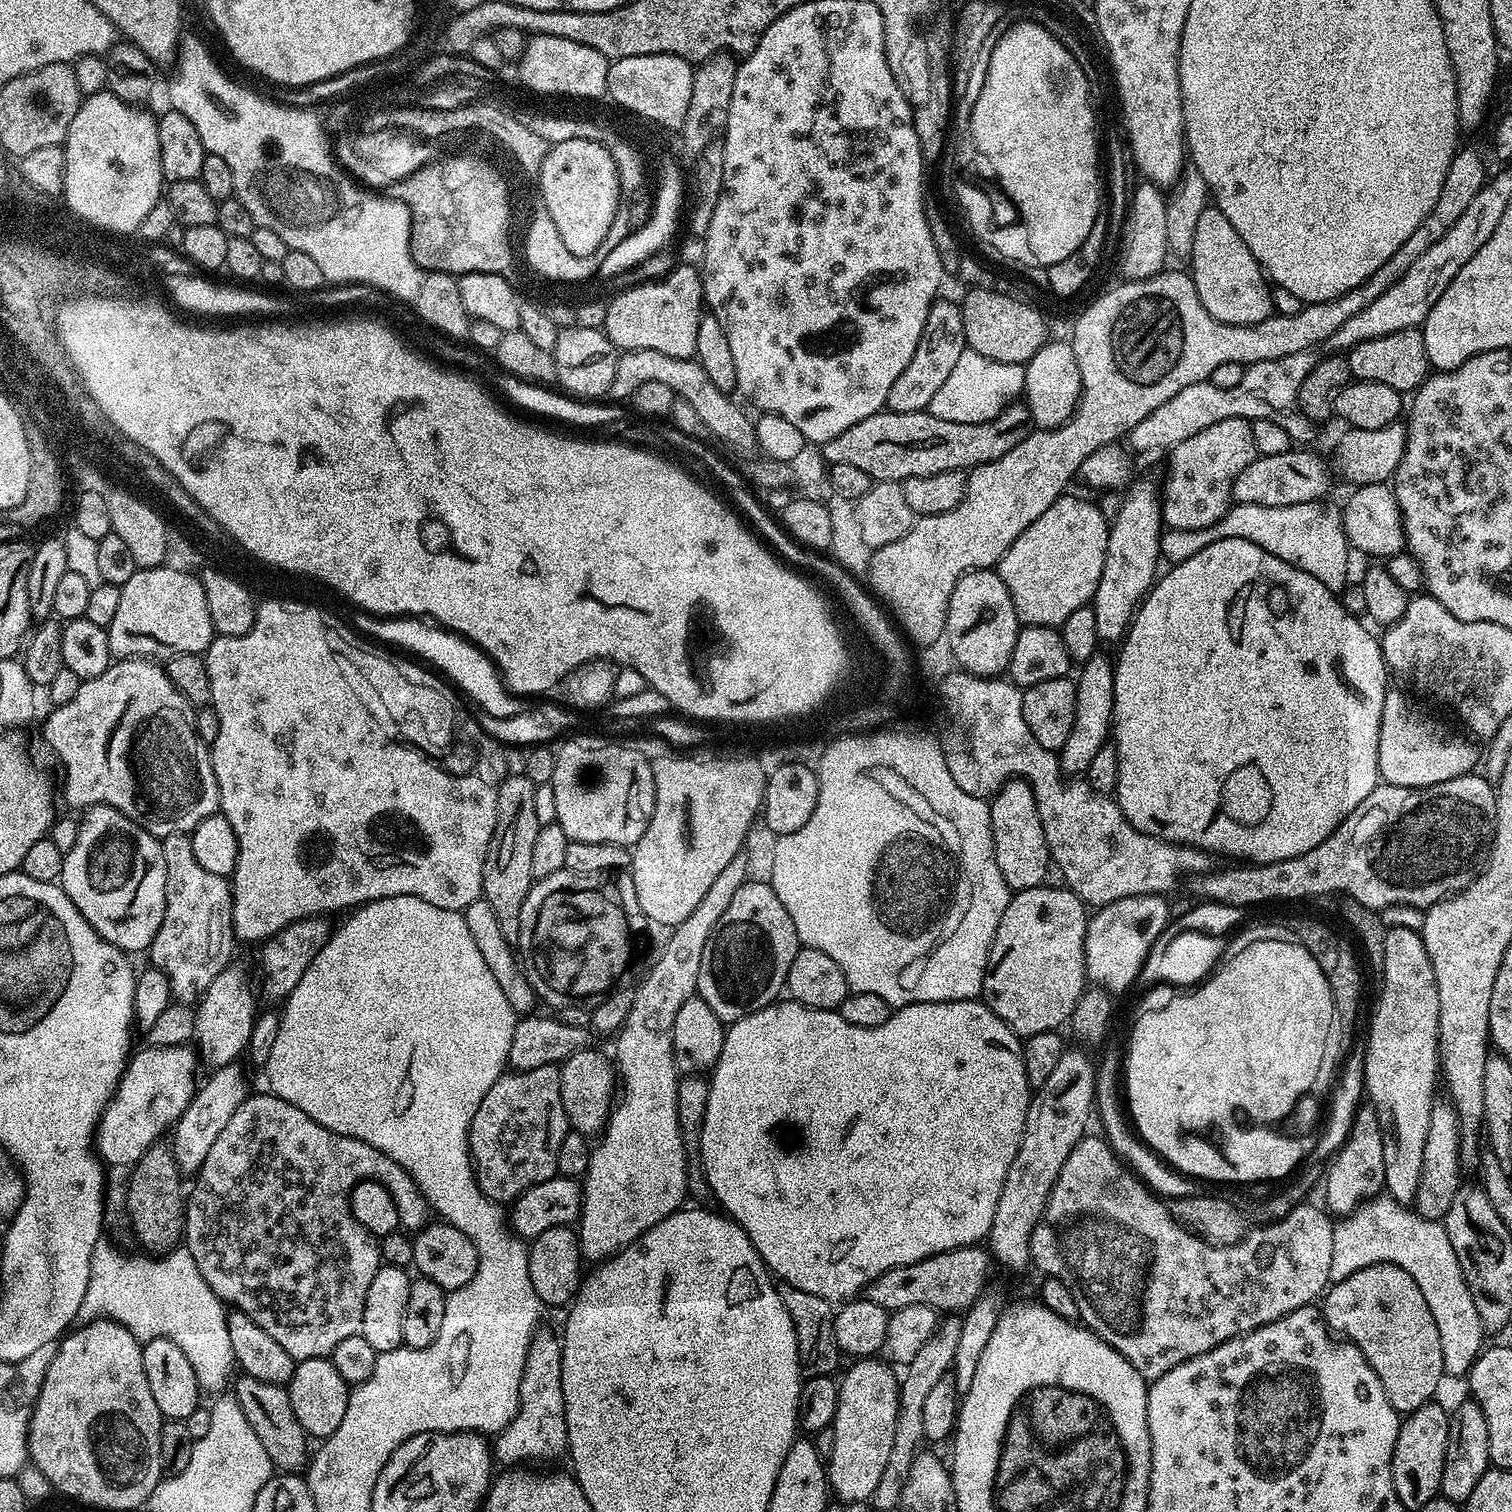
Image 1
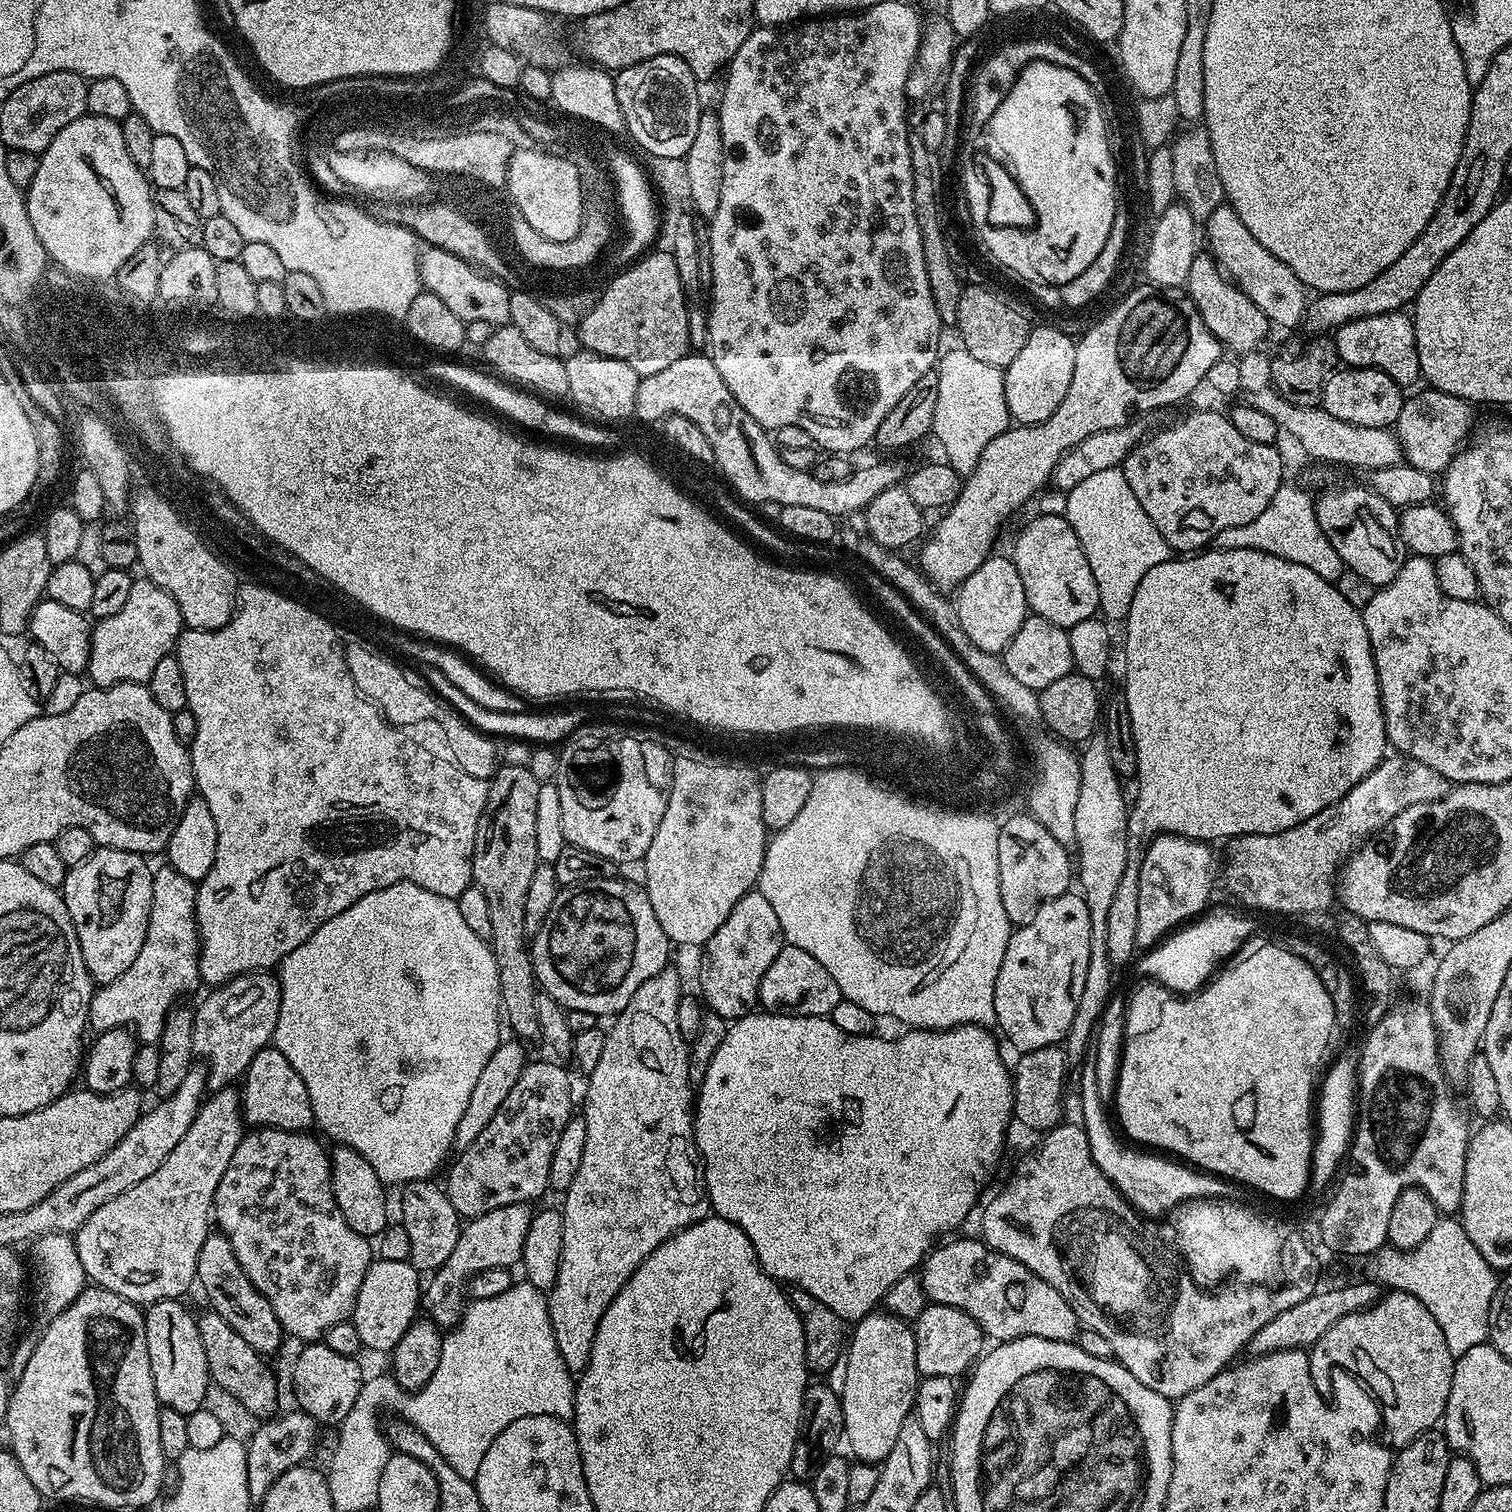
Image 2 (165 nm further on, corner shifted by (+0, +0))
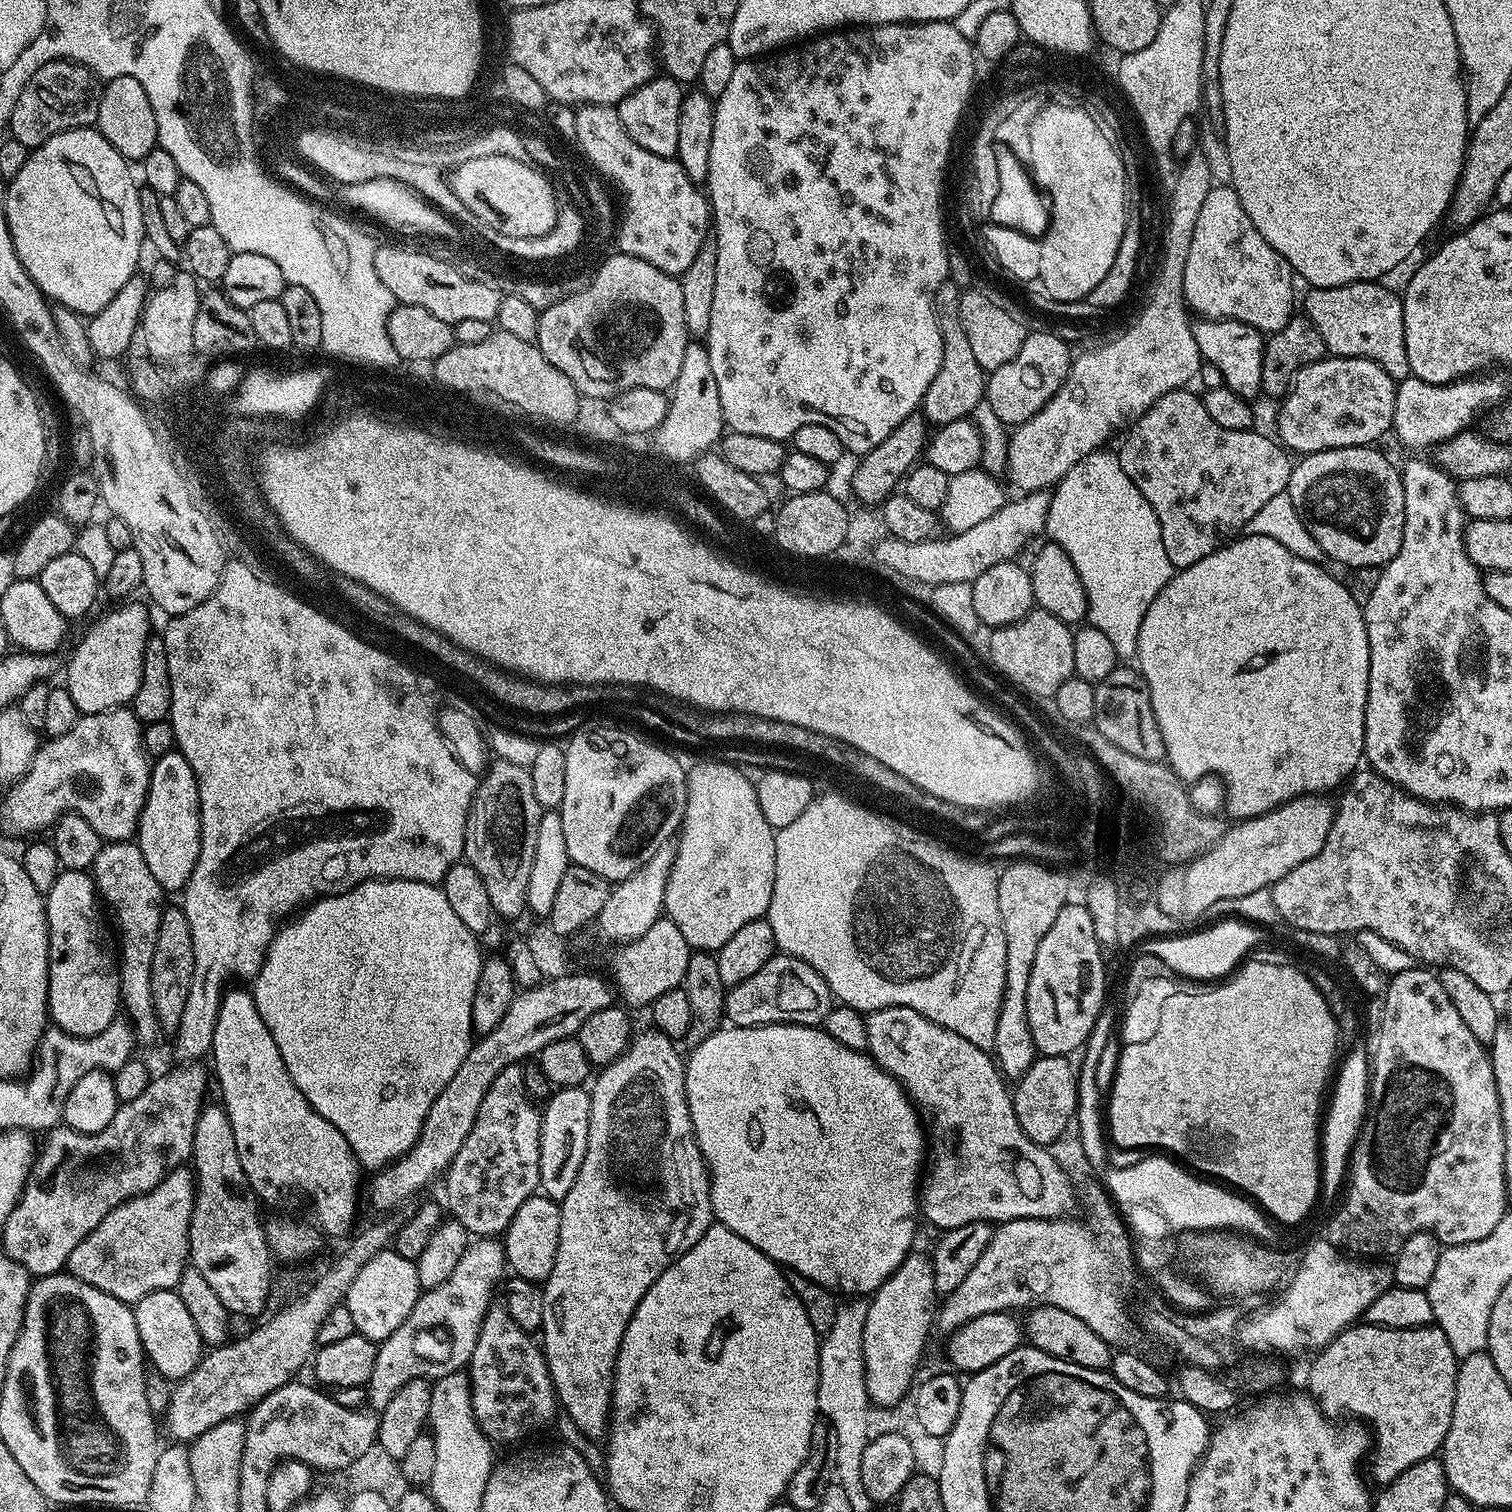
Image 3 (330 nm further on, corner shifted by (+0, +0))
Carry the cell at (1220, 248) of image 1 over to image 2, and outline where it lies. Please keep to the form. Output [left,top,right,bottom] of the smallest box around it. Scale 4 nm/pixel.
[1186,254,1270,352]

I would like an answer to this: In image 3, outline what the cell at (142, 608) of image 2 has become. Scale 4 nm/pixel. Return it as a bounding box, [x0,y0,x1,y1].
[66,602,154,716]

